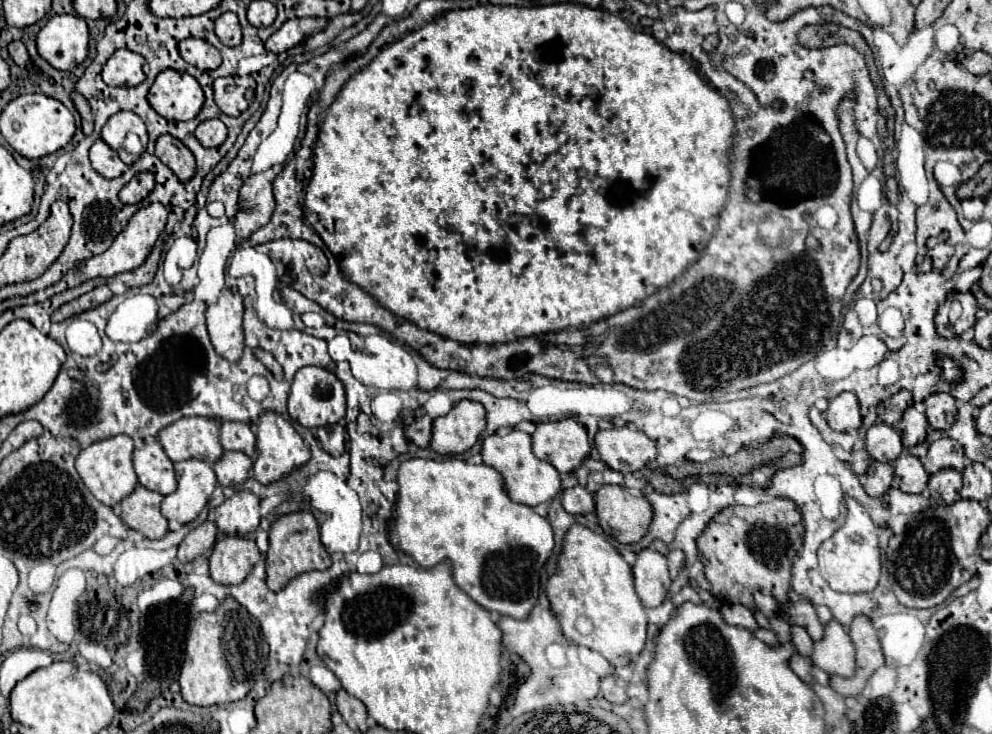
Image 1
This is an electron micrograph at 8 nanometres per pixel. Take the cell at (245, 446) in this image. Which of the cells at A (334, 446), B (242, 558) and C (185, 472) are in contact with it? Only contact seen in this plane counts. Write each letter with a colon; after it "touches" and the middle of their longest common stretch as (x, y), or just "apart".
A: apart
B: apart
C: apart

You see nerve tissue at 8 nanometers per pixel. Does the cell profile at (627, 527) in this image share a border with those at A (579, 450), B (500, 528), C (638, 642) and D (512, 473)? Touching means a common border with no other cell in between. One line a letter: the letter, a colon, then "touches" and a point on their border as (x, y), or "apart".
A: apart
B: apart
C: touches (607, 537)
D: apart

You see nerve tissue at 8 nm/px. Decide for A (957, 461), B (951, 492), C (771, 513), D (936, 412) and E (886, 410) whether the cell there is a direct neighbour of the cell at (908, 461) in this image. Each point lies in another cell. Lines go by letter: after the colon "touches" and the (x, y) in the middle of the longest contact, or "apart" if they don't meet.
A: touches (924, 467)
B: touches (928, 483)
C: apart
D: apart
E: apart

